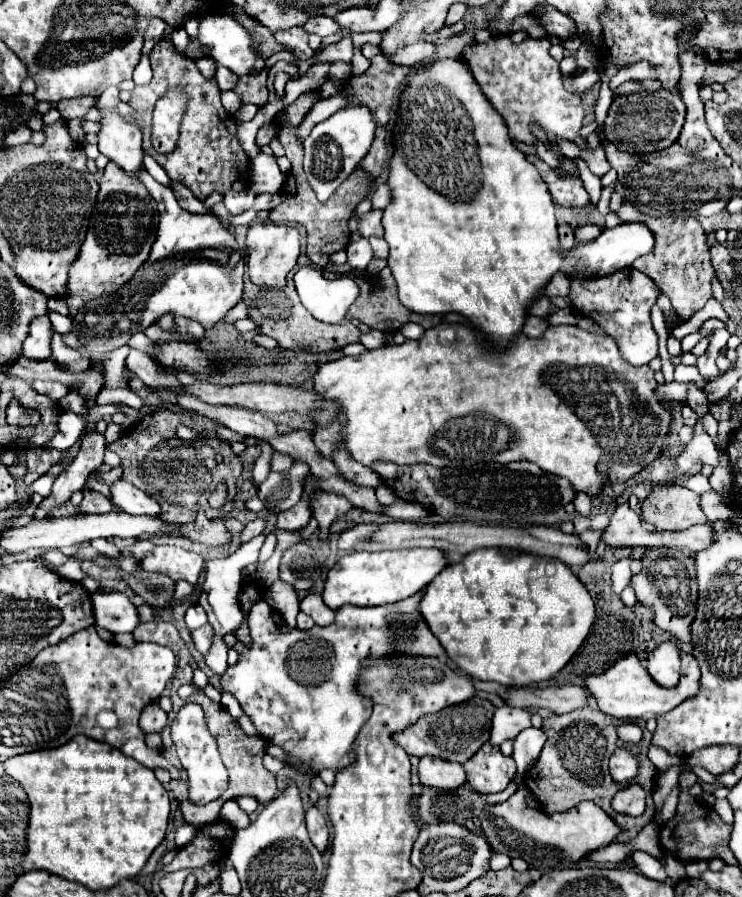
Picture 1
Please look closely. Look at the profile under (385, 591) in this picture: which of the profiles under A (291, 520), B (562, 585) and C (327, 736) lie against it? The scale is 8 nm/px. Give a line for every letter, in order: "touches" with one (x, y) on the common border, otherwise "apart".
A: apart
B: touches (433, 577)
C: touches (378, 605)

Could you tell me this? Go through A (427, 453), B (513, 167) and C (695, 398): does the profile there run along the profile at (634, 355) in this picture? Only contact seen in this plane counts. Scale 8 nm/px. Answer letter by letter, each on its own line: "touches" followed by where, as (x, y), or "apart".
A: touches (621, 353)
B: touches (600, 276)
C: apart

